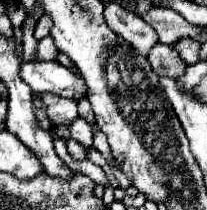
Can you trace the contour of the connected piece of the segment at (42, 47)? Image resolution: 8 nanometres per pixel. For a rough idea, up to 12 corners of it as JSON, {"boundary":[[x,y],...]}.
{"boundary":[[50,35],[38,41],[36,60],[55,60],[59,52]]}

